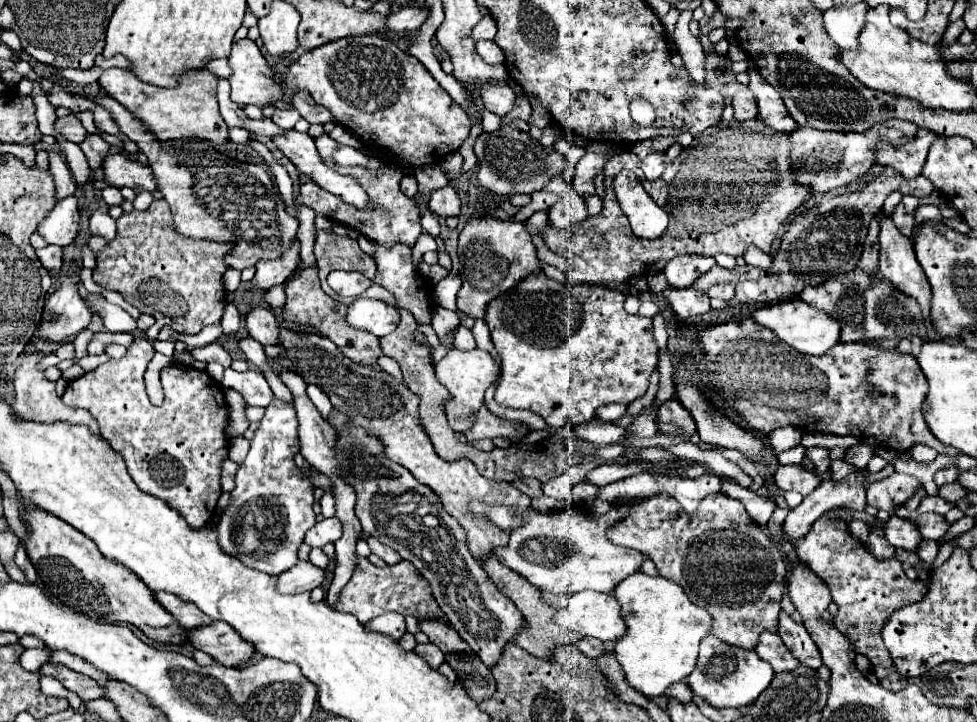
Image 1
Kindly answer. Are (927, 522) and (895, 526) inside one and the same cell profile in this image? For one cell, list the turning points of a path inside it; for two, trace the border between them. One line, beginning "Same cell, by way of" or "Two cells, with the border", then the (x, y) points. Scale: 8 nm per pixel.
Two cells, with the border (894, 513), (899, 517), (903, 517), (903, 519), (913, 521), (917, 525), (923, 540)

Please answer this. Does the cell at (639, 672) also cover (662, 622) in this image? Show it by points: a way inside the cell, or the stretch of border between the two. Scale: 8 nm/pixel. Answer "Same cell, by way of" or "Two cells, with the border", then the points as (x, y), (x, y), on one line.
Same cell, by way of (663, 646)

